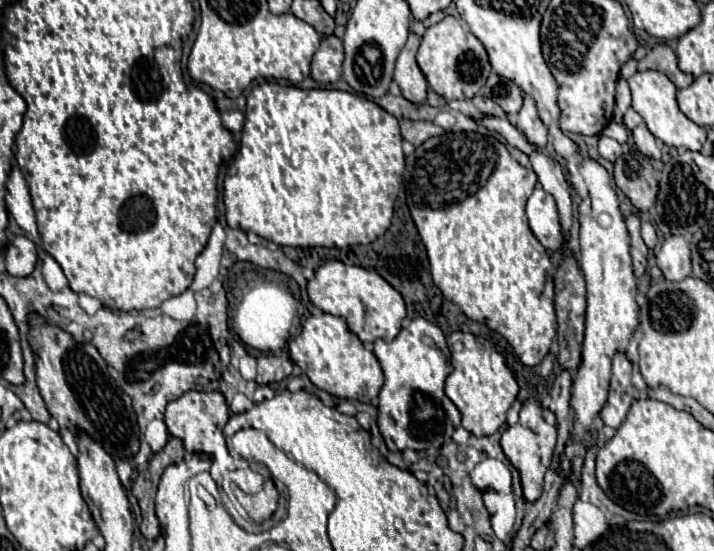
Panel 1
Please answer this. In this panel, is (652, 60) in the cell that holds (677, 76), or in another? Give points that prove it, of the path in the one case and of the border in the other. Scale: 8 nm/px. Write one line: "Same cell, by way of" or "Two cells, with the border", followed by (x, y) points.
Same cell, by way of (664, 67)

